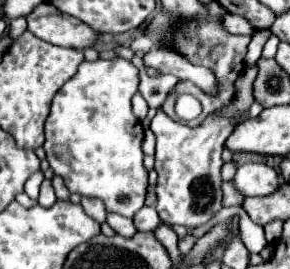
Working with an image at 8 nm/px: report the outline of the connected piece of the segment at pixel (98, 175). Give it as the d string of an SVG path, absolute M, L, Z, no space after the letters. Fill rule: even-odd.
M121 57L105 61L83 61L75 77L71 77L55 95L51 113L45 121L45 153L49 167L55 175L63 177L69 193L79 193L83 197L95 197L105 203L107 213L119 213L133 217L143 205L147 195L147 169L143 167L143 125L131 111L131 97L137 93L139 71L131 61ZM119 197L127 197L125 203Z

